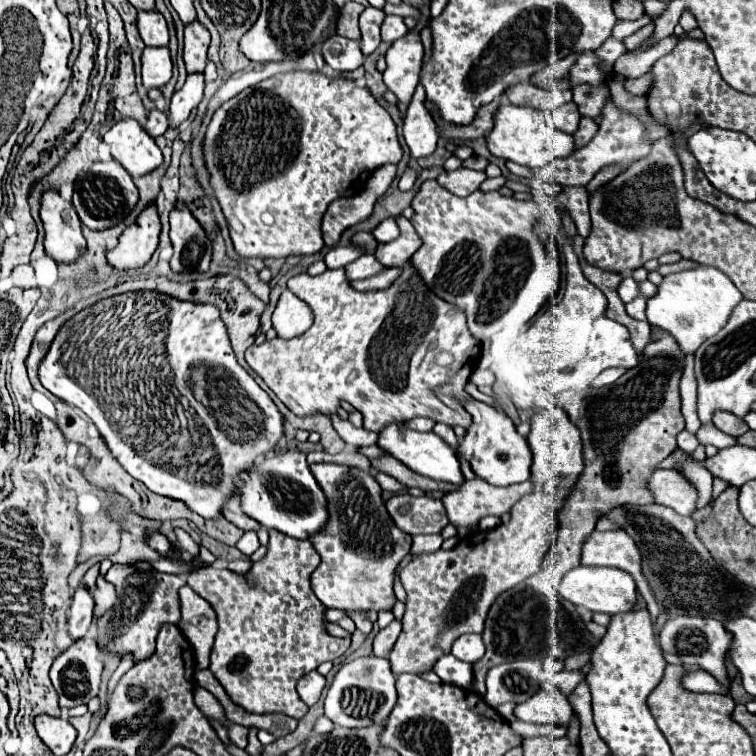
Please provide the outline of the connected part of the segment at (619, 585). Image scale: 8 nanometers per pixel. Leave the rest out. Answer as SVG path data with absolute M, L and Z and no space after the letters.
M579 565L563 577L559 591L573 605L579 605L579 607L585 607L585 609L597 611L597 613L607 613L607 615L627 613L635 607L635 601L637 601L637 585L635 585L633 577L627 571L619 571L615 567Z

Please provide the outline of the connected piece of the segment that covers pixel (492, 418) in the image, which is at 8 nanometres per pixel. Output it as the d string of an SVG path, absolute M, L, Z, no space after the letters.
M467 401L465 409L473 415L473 425L467 429L467 435L459 443L457 451L465 455L465 459L471 463L471 469L477 473L477 477L499 487L527 481L529 467L531 467L531 449L525 437L521 437L515 431L513 421L505 413L481 401Z

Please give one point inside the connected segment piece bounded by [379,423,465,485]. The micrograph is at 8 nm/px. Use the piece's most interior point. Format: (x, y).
(425, 453)

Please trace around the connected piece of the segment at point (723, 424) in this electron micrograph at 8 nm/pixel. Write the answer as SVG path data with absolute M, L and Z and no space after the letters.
M717 411L717 413L713 415L713 423L715 423L717 429L721 429L723 433L733 435L733 437L739 437L739 435L743 435L745 431L749 431L747 423L745 423L741 417L735 417L735 415L727 413L727 411Z

